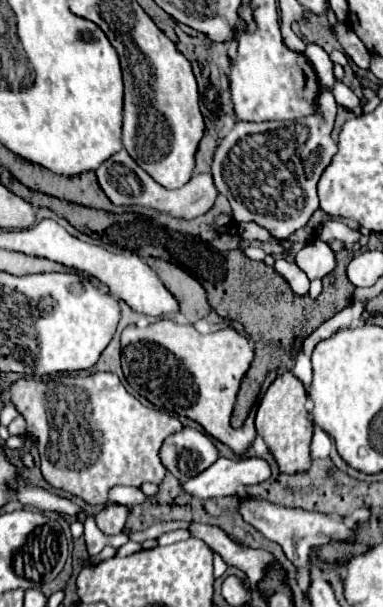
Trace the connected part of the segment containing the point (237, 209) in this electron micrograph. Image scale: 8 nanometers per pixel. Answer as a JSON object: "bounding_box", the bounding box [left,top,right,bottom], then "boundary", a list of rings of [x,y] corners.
{"bounding_box":[213,43,337,239],"boundary":[[[309,43],[305,57],[311,61],[325,87],[321,93],[319,115],[293,121],[235,123],[227,137],[221,139],[213,159],[213,181],[219,193],[229,199],[233,219],[253,221],[277,239],[293,235],[319,209],[317,183],[337,153],[337,143],[331,139],[337,115],[337,103],[331,93],[331,87],[335,85],[333,63],[319,43]]]}

